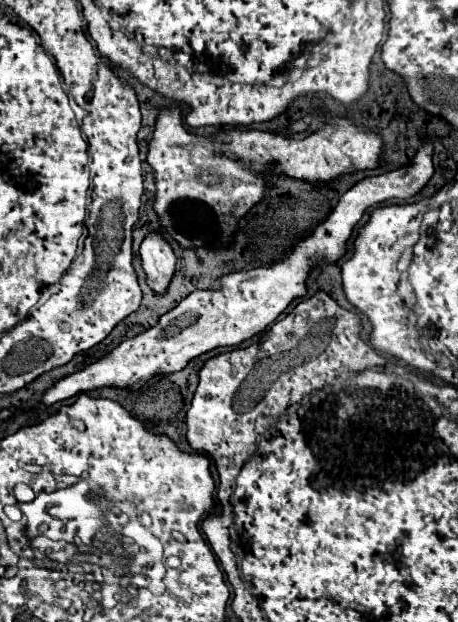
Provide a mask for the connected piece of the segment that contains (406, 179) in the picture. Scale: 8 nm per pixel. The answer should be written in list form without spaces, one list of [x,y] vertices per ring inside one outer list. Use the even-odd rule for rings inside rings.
[[[424,138],[420,148],[416,150],[414,158],[392,170],[378,176],[368,176],[360,182],[356,182],[338,202],[334,212],[328,216],[324,224],[320,224],[312,236],[304,238],[294,252],[284,260],[270,268],[256,268],[250,272],[232,272],[218,280],[220,288],[212,290],[194,290],[188,294],[174,310],[160,316],[158,324],[150,330],[124,340],[120,346],[116,346],[108,356],[102,360],[90,364],[88,368],[74,372],[62,380],[58,380],[50,390],[46,390],[42,402],[46,406],[52,406],[54,402],[66,400],[70,396],[76,396],[80,392],[96,390],[102,386],[116,386],[124,388],[130,386],[132,390],[138,390],[142,384],[146,384],[154,374],[170,374],[182,370],[190,360],[196,356],[214,350],[218,346],[236,346],[254,334],[266,330],[284,310],[286,306],[306,294],[306,276],[310,272],[310,266],[318,258],[326,258],[328,262],[338,260],[346,250],[346,240],[350,238],[354,226],[366,212],[366,208],[386,202],[390,198],[396,200],[408,200],[414,196],[432,176],[432,140]]]

